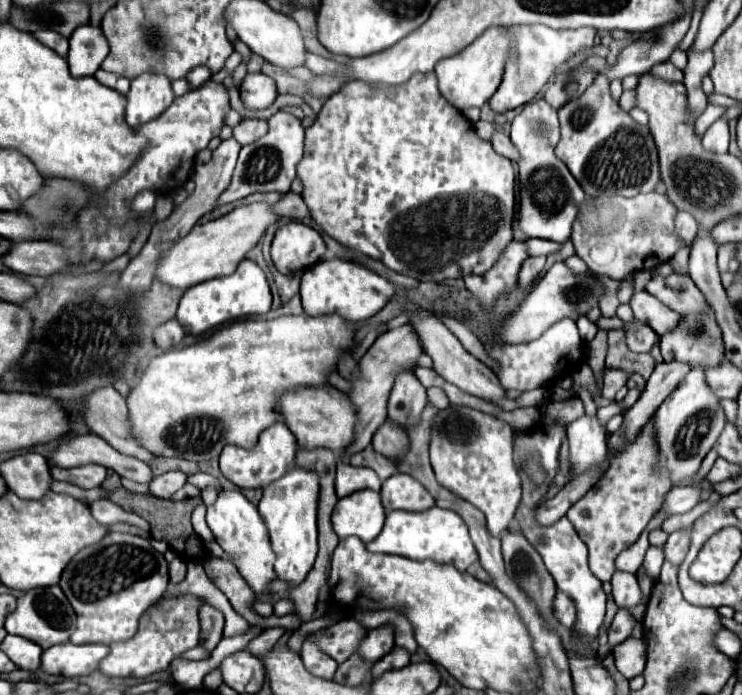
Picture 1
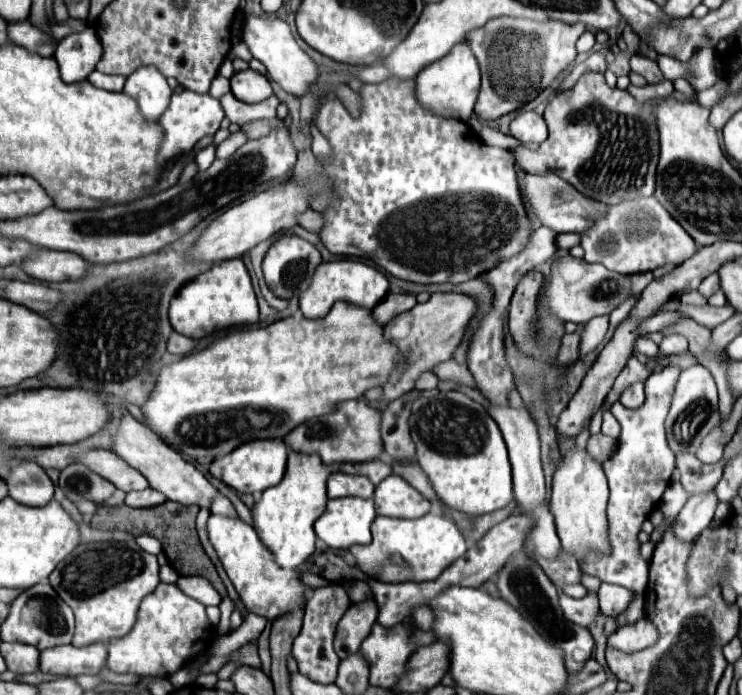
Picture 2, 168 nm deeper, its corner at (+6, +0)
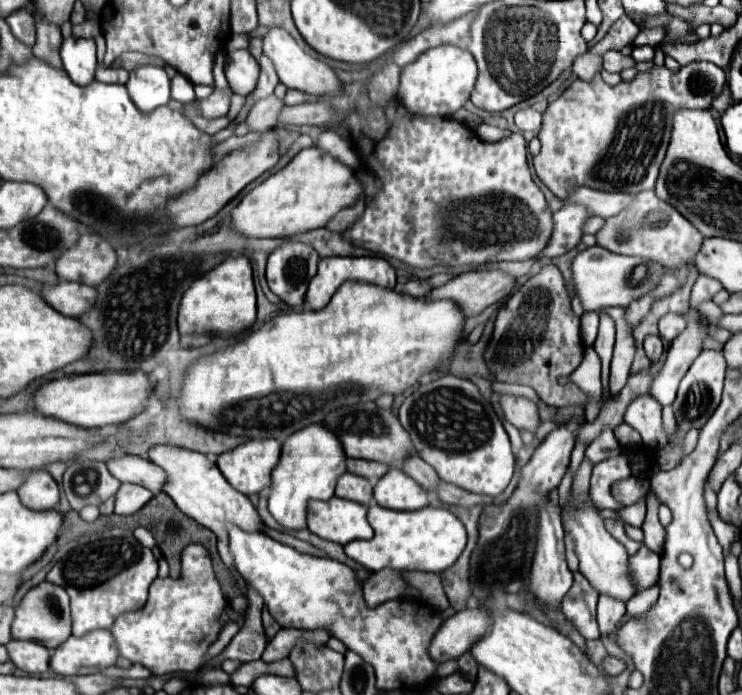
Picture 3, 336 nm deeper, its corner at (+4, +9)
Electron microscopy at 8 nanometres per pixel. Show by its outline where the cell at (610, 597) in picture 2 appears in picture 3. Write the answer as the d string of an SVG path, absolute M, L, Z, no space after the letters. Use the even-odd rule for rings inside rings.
M600 596L598 600L598 626L600 634L608 636L616 630L616 626L622 622L626 614L626 606L610 596Z

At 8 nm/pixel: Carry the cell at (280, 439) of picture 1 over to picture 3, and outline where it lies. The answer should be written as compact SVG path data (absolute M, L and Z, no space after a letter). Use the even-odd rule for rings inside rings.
M248 440L218 456L224 478L242 494L258 494L270 486L270 472L280 458L278 440Z

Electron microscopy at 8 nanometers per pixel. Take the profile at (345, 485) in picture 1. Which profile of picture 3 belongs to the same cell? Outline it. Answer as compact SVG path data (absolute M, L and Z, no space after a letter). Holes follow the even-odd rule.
M346 472L338 478L336 496L344 498L344 500L354 500L358 504L370 504L372 502L372 484L362 476L354 476L354 474Z

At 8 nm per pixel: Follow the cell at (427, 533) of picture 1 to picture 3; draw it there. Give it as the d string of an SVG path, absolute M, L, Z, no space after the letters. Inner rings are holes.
M370 504L368 520L374 528L374 538L366 542L350 542L344 546L344 552L348 558L372 572L394 568L440 574L458 560L466 546L466 530L462 522L444 508L426 506L414 512L396 512L378 504Z

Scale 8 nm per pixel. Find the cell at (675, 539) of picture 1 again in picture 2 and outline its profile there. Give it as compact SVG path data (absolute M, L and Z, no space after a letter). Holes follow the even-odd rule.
M714 491L688 499L672 525L674 537L684 543L692 543L700 535L700 531L710 525L716 503L718 503L718 497L714 495Z

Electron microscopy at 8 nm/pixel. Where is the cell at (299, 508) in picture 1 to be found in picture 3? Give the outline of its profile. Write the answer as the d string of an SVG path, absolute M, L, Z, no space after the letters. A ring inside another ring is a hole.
M324 424L306 426L290 434L282 444L282 454L272 470L272 492L268 498L270 514L284 528L306 528L308 500L330 500L338 476L346 472L346 454L338 436Z

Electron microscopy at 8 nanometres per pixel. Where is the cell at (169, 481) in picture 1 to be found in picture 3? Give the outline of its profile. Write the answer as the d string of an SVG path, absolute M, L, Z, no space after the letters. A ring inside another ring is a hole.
M122 484L122 486L118 488L118 494L116 494L114 514L122 514L122 516L134 514L134 512L138 512L150 498L152 498L152 494L150 494L150 490L146 490L146 488L136 486L136 484Z

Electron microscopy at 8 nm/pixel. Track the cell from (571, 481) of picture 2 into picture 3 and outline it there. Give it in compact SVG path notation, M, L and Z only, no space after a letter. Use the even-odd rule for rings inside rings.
M588 502L588 506L576 508L566 514L566 528L576 542L576 554L580 558L580 572L590 580L590 584L598 590L598 594L606 594L618 598L620 602L628 602L636 594L634 580L630 578L630 562L626 548L608 534L604 528L604 520L598 516L596 506Z

